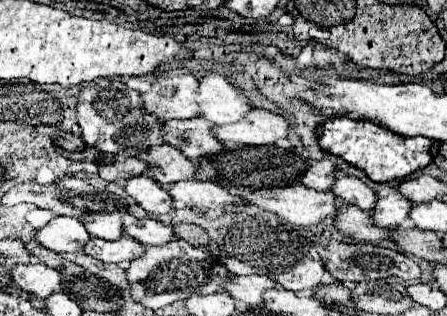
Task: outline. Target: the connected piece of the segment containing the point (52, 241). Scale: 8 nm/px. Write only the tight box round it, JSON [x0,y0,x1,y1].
[36,217,90,253]

